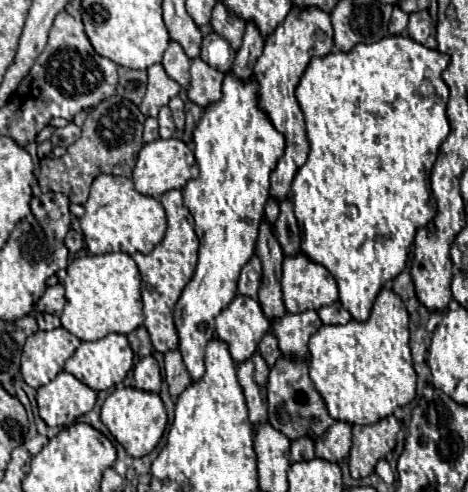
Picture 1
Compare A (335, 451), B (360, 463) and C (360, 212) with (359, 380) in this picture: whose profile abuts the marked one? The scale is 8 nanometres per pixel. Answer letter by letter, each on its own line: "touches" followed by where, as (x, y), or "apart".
A: touches (345, 421)
B: touches (373, 423)
C: touches (371, 308)

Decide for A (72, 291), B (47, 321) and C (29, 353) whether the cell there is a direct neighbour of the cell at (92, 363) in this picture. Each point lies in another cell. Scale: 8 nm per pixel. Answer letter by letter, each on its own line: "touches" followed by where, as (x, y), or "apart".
A: touches (103, 336)
B: apart
C: touches (72, 355)

